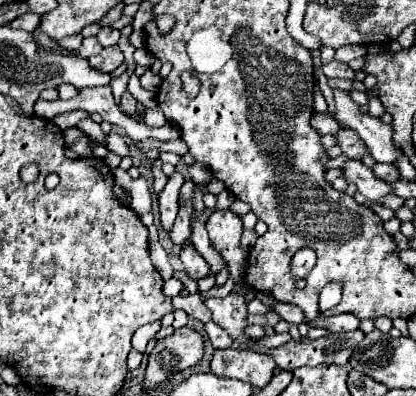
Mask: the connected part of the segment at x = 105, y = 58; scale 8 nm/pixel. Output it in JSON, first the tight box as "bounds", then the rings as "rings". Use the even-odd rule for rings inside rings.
{"bounds":[88,45,124,74],"rings":[[[114,45],[114,47],[104,49],[100,55],[90,57],[88,63],[90,63],[92,69],[98,69],[98,71],[102,71],[102,73],[110,74],[118,65],[124,63],[124,55],[122,55],[122,51]]]}

